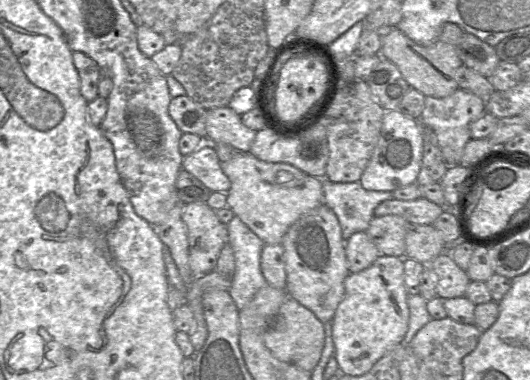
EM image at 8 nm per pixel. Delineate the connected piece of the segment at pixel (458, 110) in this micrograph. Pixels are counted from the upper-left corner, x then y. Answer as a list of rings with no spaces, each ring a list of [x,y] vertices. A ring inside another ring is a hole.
[[[458,88],[453,94],[443,97],[425,97],[424,109],[419,119],[420,124],[431,128],[438,140],[447,169],[460,165],[464,148],[471,138],[470,126],[485,111],[485,101],[473,93]]]

